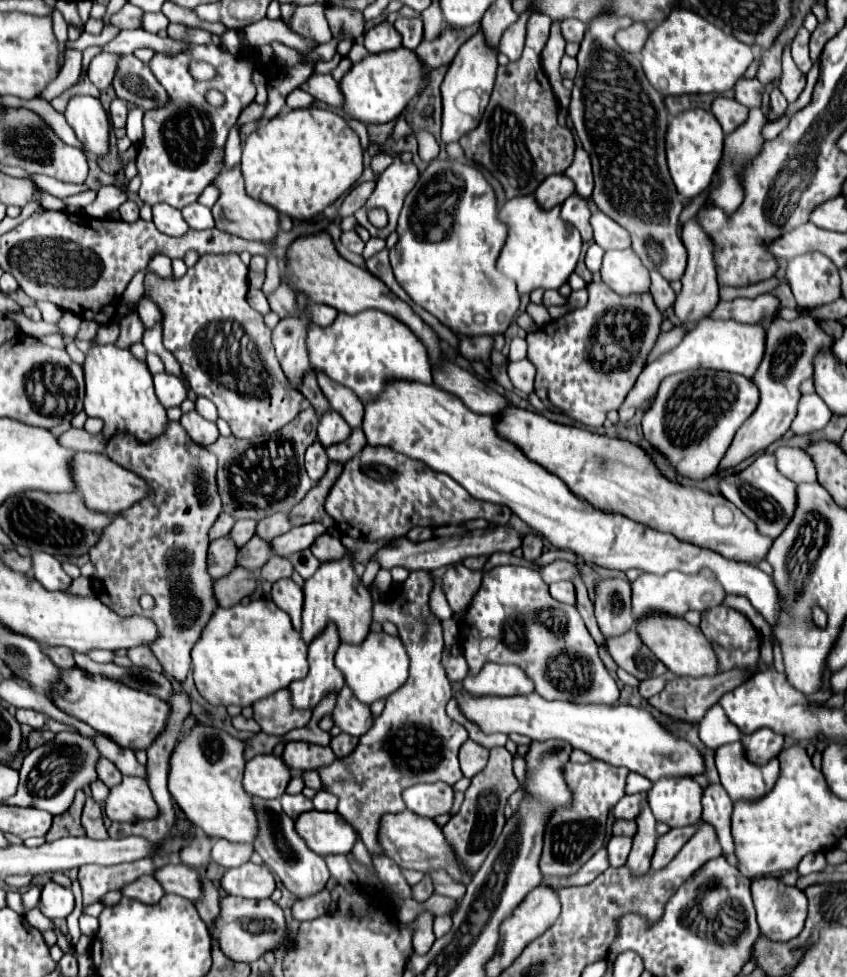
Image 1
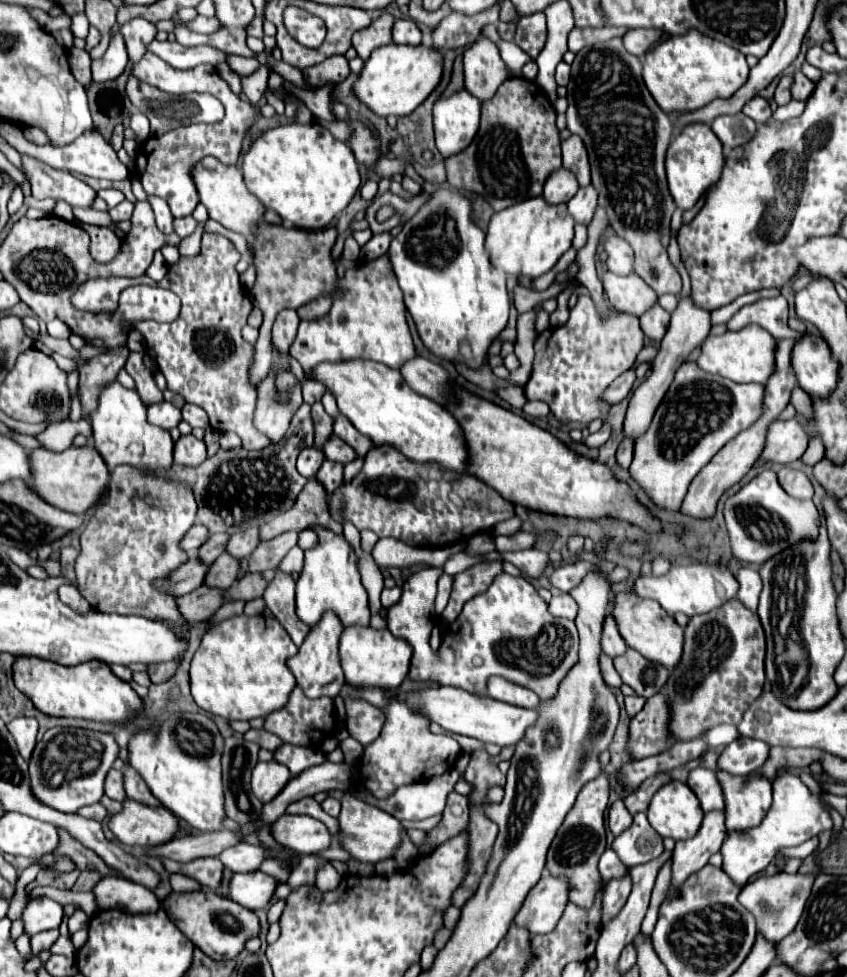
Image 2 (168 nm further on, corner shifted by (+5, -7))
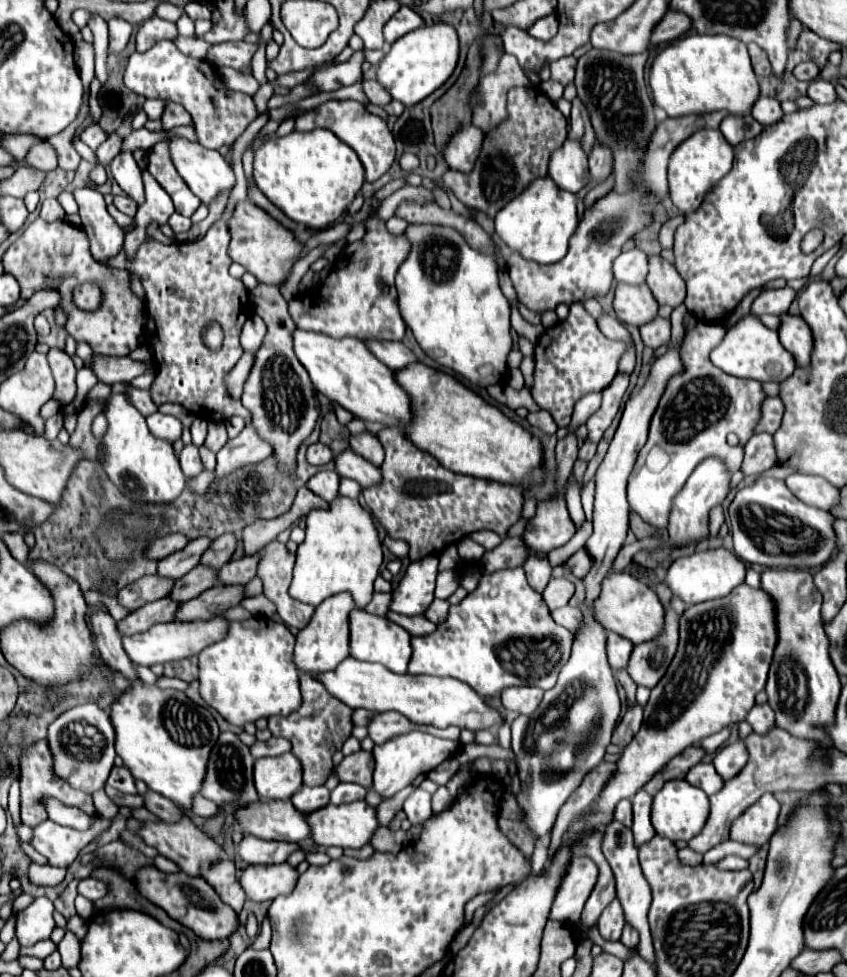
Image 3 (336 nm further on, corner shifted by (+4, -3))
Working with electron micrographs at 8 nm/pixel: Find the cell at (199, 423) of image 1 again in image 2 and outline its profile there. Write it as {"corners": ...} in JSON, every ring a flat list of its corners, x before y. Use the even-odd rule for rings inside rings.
{"corners":[[192,433,182,435,174,445,174,463,198,467,206,459,206,445,204,441,196,439]]}

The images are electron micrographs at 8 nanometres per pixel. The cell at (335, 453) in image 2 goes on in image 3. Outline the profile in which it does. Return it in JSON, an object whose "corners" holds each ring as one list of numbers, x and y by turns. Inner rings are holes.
{"corners":[[345,449,335,457,335,471,341,477,357,481,361,487,371,487,371,483,379,483,379,467,375,467,371,461,363,459,351,449]]}

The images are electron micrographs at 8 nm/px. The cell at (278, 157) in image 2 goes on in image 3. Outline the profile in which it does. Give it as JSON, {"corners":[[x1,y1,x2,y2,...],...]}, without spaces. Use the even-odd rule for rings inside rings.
{"corners":[[313,129,263,141,255,151,253,177,259,191,289,219,321,231,343,217,365,181,365,171,349,145,327,129]]}

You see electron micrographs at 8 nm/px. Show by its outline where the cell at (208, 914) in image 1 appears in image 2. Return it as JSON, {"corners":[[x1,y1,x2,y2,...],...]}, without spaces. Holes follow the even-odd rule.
{"corners":[[174,873,174,875,170,875,170,885,172,885,172,891,192,891,192,889,200,889,200,885,194,881,194,879,190,879,190,877,184,877,184,875,178,875,178,873]]}

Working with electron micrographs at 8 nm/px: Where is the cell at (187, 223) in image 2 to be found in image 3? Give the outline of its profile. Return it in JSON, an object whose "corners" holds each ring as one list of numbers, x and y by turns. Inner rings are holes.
{"corners":[[173,213,173,215,169,217,169,225,171,225,171,229,173,229,175,233,185,233,185,231,191,229,191,219,189,219,189,217,183,217,183,215,179,215,179,213]]}

